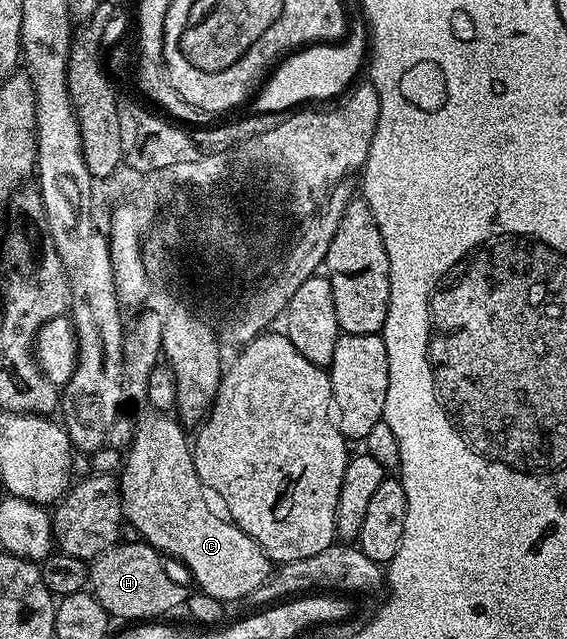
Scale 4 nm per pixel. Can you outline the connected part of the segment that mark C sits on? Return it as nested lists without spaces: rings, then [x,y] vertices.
[[[152,410],[149,413],[149,416],[141,418],[140,425],[136,428],[136,437],[128,448],[124,469],[118,472],[123,519],[127,523],[129,520],[144,535],[141,537],[157,552],[165,557],[173,556],[174,559],[181,560],[188,567],[189,574],[196,579],[198,586],[196,588],[205,597],[213,596],[216,600],[240,600],[243,596],[251,597],[253,592],[271,579],[274,573],[274,561],[260,549],[254,538],[250,538],[223,515],[220,517],[208,505],[209,497],[194,470],[192,445],[189,437],[184,437],[185,429],[181,421],[176,418],[171,420],[168,414],[160,410]]]

